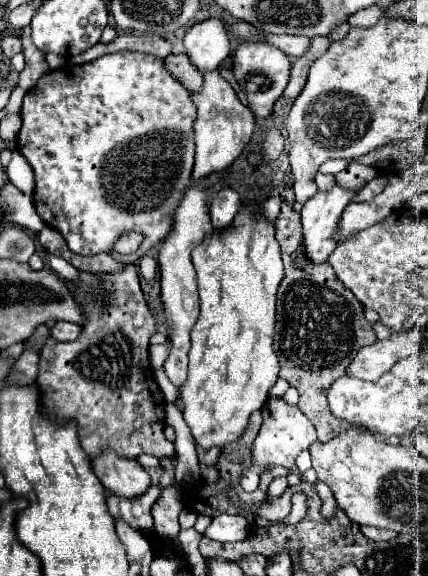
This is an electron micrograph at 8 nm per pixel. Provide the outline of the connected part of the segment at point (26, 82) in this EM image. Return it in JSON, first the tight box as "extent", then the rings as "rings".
{"extent":[19,26,49,90],"rings":[[[29,26],[23,28],[21,32],[21,42],[23,42],[23,56],[25,56],[25,68],[19,76],[19,86],[23,90],[31,90],[33,84],[37,84],[37,80],[41,78],[41,74],[49,72],[49,64],[45,60],[45,54],[41,54],[41,50],[37,50],[37,46],[33,46],[31,42],[31,30]]]}

